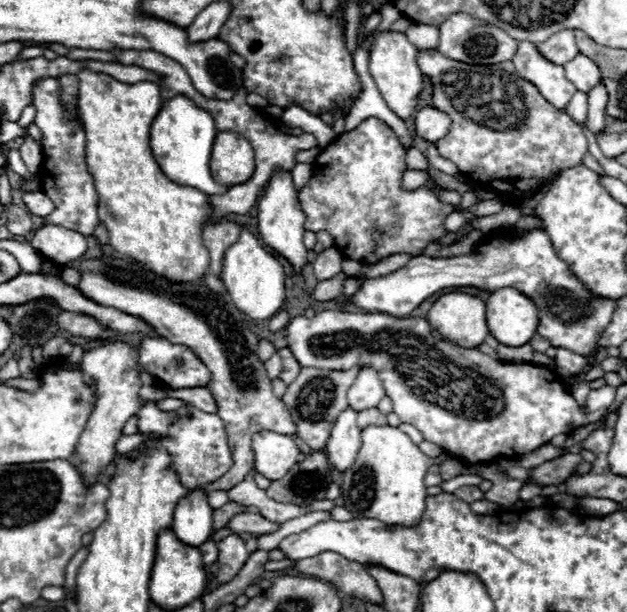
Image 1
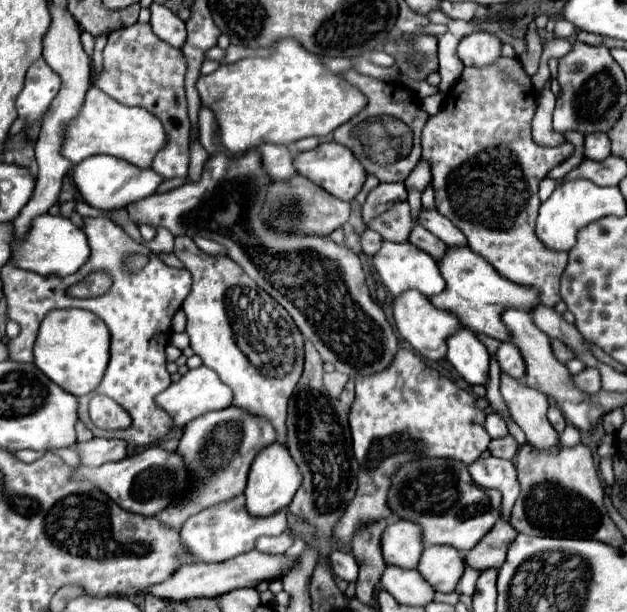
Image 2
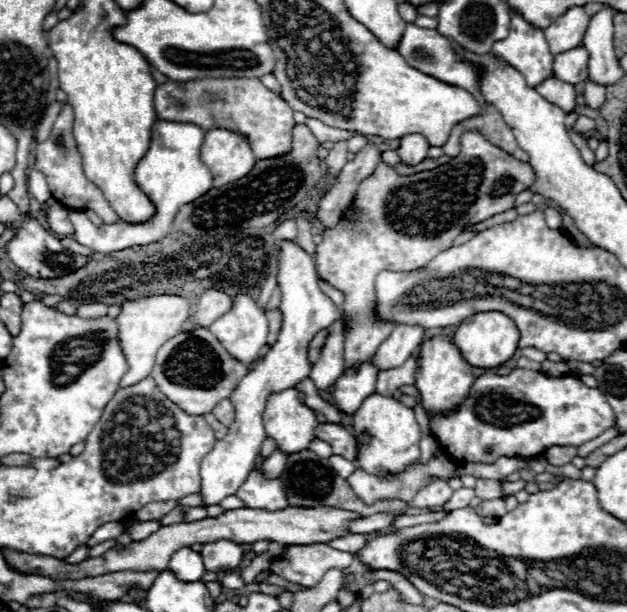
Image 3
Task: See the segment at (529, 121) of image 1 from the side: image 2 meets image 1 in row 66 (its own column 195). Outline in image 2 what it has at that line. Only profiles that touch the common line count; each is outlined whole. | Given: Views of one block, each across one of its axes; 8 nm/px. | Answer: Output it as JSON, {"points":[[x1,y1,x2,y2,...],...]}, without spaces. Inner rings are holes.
{"points":[[232,406,218,412,208,412,192,420,186,426,184,436,176,448,176,454,184,458,184,464,188,468,190,488,184,492,184,496,178,498,174,506,160,510,156,518,164,526,180,530,182,524,200,510,240,496,246,488,246,476,256,454,262,448,270,446,274,440,276,434,272,434,272,426,268,426,268,422,260,422,260,418,248,418,244,410,232,410]]}

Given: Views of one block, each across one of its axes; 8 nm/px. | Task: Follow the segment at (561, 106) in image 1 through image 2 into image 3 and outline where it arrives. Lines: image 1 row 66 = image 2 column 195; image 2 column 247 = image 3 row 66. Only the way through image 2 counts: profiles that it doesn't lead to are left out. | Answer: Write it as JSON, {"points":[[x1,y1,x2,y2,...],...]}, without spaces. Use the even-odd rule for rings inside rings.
{"points":[[512,16,510,34,494,44,492,54,516,68,524,76,528,88,536,88,540,82,554,76,554,54,550,54,544,32,530,26,522,16]]}

